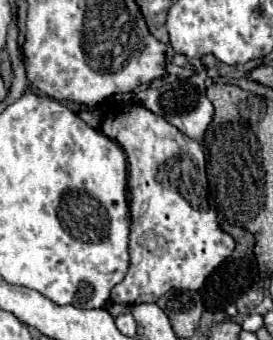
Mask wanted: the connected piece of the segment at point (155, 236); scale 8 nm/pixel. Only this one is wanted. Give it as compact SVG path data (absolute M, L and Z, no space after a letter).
M132 103L130 111L118 111L102 123L102 133L116 141L128 157L128 189L130 189L130 269L126 277L112 289L110 299L114 303L136 305L136 303L156 303L170 289L198 291L206 277L234 251L234 239L218 227L216 211L208 201L208 181L206 181L206 159L202 145L190 137L184 137L174 125Z

